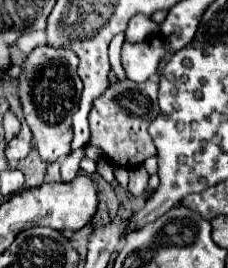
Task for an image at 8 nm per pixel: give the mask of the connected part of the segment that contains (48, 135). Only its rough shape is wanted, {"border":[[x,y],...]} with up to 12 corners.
{"border":[[41,44],[19,74],[23,114],[45,162],[71,152],[79,60]]}

